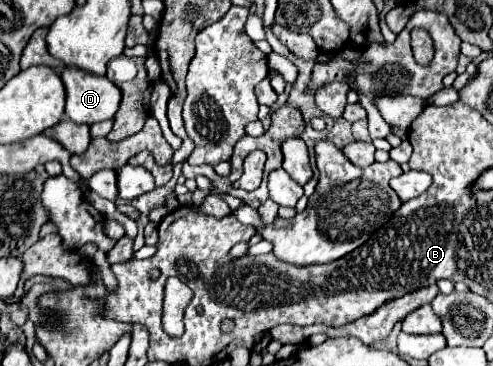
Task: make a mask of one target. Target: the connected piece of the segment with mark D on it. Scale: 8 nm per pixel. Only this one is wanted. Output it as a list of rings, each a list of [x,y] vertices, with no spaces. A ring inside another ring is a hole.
[[[63,69],[61,81],[67,93],[67,119],[79,125],[93,125],[115,117],[121,103],[121,91],[107,77],[87,75],[85,71],[75,69]]]

